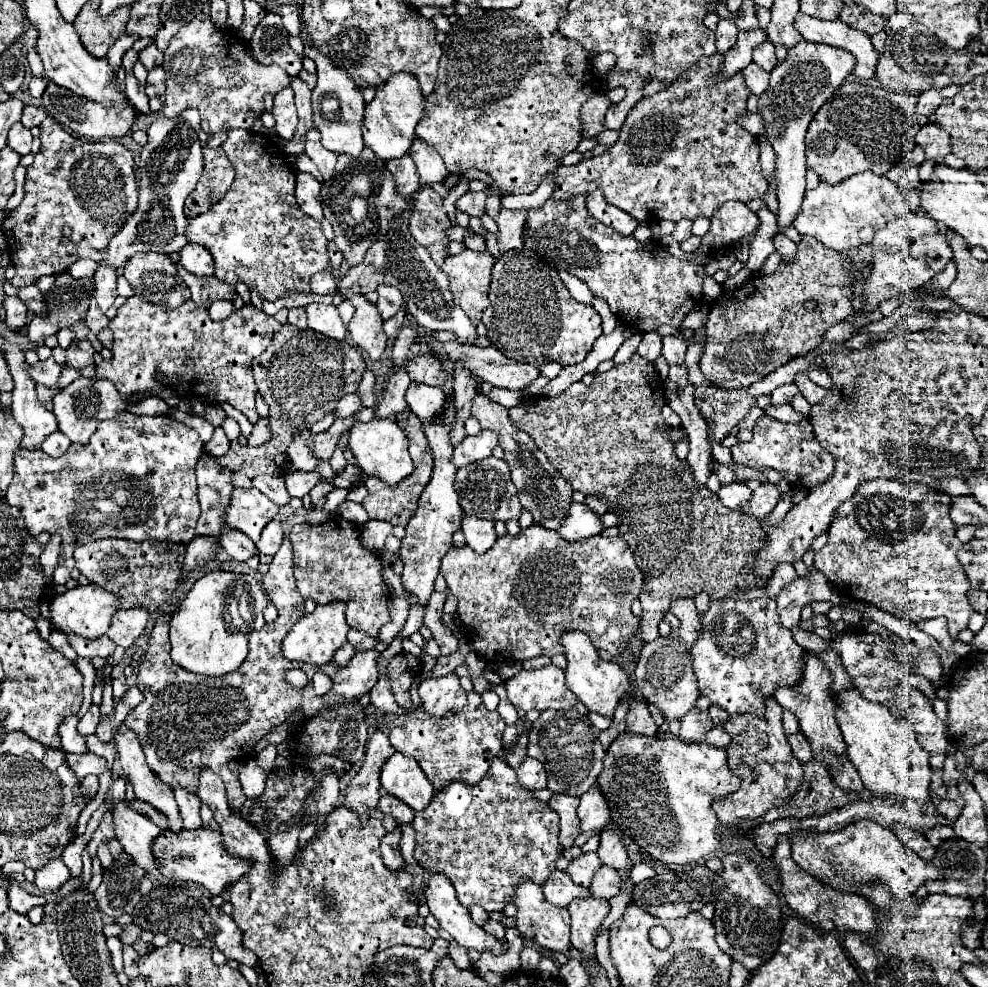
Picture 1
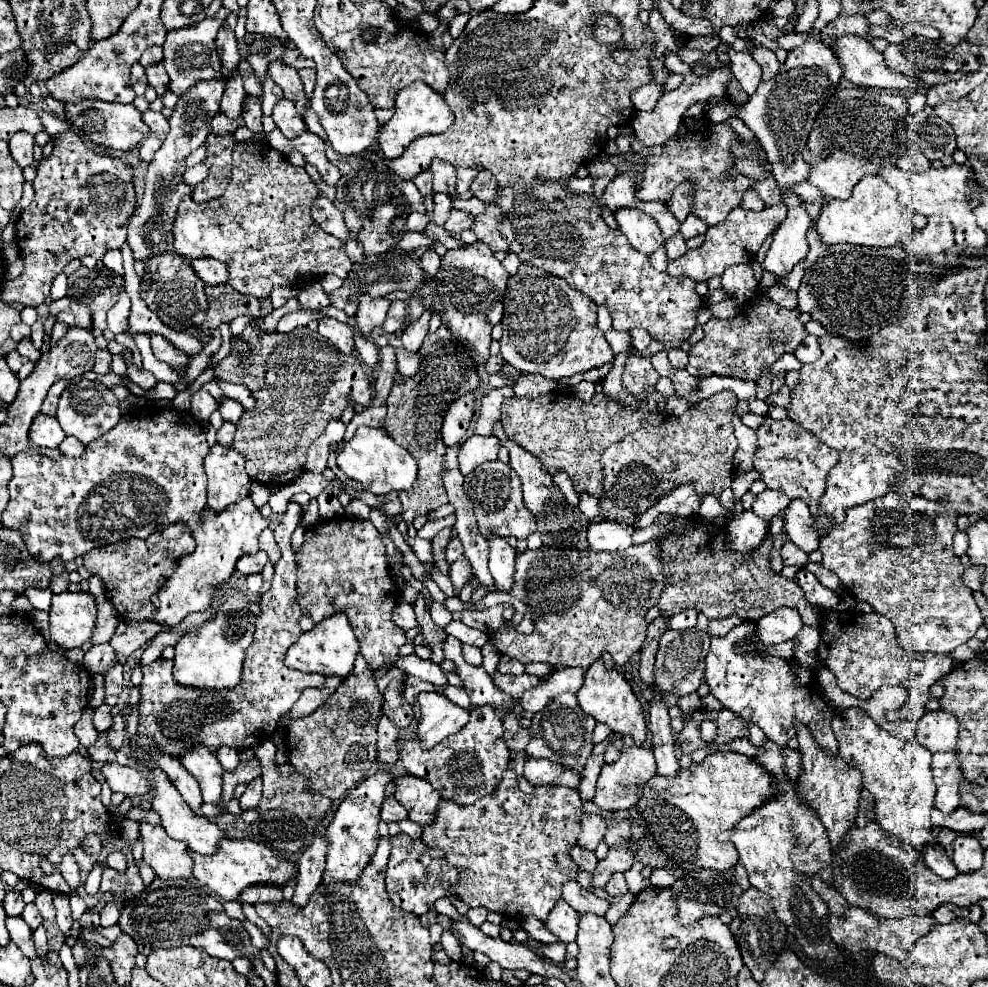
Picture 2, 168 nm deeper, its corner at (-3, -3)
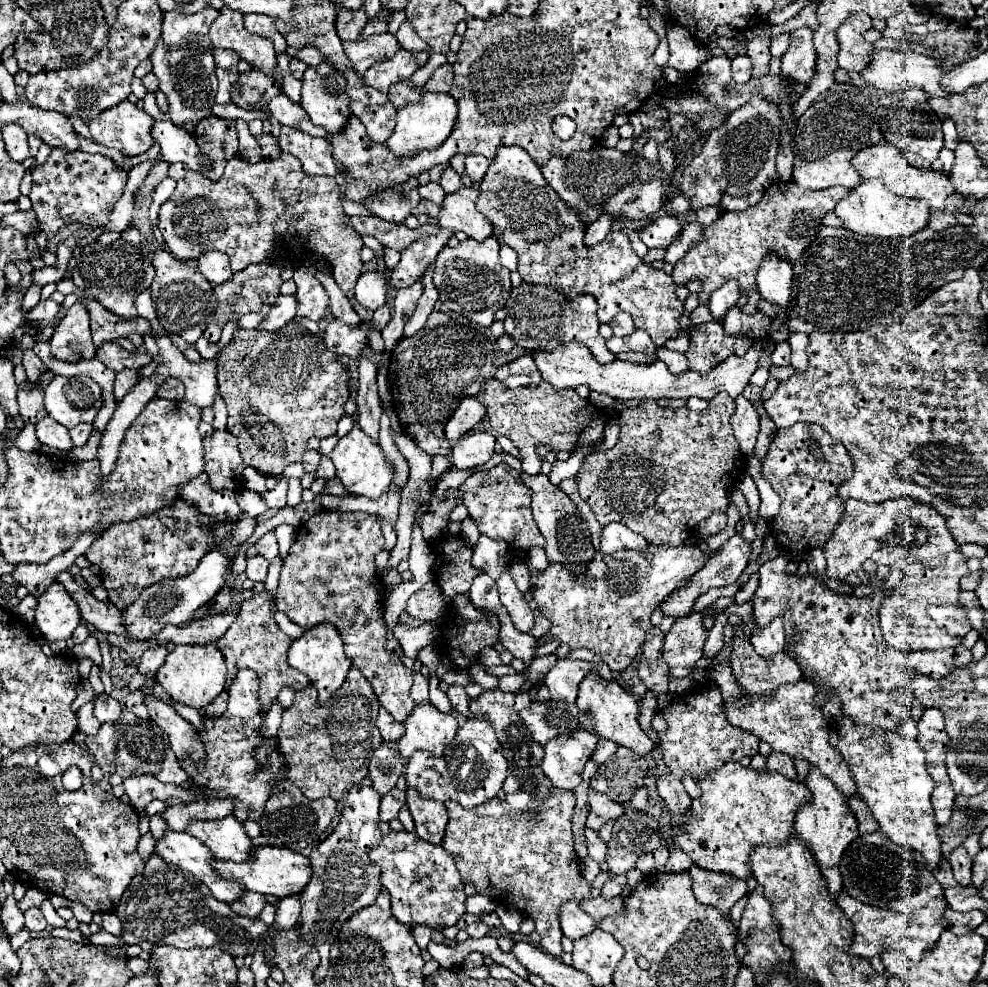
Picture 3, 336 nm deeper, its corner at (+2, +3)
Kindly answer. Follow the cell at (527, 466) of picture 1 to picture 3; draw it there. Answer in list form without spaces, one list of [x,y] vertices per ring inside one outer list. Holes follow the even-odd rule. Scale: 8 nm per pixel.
[[[521,471],[521,483],[525,483],[525,487],[529,487],[533,491],[531,509],[533,509],[535,523],[537,523],[541,535],[545,537],[545,553],[547,553],[549,563],[561,563],[563,567],[567,567],[569,571],[579,575],[595,555],[595,549],[591,543],[591,531],[579,511],[579,507],[571,501],[571,497],[567,497],[567,493],[563,493],[559,487],[551,485],[549,477],[543,473],[527,475],[525,471]]]

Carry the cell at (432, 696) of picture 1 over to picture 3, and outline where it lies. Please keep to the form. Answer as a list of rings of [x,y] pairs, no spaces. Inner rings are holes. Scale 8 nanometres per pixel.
[[[417,703],[413,715],[409,715],[403,725],[405,735],[397,741],[397,749],[403,759],[409,759],[411,753],[419,749],[441,755],[459,727],[453,713],[441,713],[431,703]]]

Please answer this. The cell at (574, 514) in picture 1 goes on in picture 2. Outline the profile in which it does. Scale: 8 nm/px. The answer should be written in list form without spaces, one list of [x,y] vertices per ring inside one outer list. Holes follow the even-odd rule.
[[[598,521],[592,523],[588,529],[588,543],[594,551],[620,551],[632,547],[632,533],[630,525],[614,525],[612,521]]]

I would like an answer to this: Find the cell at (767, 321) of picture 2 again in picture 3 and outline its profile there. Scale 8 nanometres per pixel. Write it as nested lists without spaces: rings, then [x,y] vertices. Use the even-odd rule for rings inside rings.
[[[717,321],[701,323],[691,329],[687,361],[691,371],[707,373],[733,353],[733,343],[739,335],[727,335]]]

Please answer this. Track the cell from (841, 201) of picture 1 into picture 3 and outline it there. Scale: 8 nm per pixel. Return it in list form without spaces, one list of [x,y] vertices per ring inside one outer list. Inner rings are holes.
[[[877,179],[861,181],[855,189],[849,191],[847,199],[841,199],[835,207],[835,215],[843,221],[843,227],[859,233],[859,235],[873,235],[873,237],[907,237],[921,229],[925,229],[929,219],[929,205],[925,201],[897,197],[885,189],[885,185]]]

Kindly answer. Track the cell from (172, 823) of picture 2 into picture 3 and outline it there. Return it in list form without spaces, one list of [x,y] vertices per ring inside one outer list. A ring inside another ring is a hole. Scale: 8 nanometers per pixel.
[[[227,815],[215,821],[189,821],[187,833],[205,843],[217,859],[225,861],[245,861],[253,849],[251,839],[247,837],[243,825],[235,815]]]

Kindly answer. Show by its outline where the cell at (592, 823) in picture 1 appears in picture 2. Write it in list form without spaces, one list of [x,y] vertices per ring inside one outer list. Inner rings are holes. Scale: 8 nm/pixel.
[[[624,737],[624,747],[622,753],[618,757],[618,761],[604,765],[602,773],[598,777],[596,783],[596,795],[594,795],[594,803],[602,809],[612,809],[612,811],[622,811],[622,809],[630,809],[638,803],[640,793],[638,787],[646,785],[650,781],[650,777],[654,777],[656,773],[656,763],[654,763],[654,755],[652,749],[646,747],[636,747],[634,741],[630,741],[628,737]]]

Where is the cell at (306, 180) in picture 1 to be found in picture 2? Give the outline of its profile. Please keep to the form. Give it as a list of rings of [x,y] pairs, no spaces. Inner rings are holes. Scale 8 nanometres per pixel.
[[[318,197],[318,201],[314,201],[312,213],[314,213],[314,221],[318,221],[318,225],[326,233],[330,233],[330,235],[334,235],[334,237],[338,237],[342,241],[352,239],[350,229],[344,223],[342,211],[336,209],[336,205],[332,201],[328,201],[326,197]]]

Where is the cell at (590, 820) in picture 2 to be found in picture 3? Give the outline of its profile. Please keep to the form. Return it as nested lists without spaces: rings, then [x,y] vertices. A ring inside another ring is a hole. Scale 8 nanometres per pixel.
[[[585,827],[584,835],[586,839],[587,849],[589,849],[589,857],[593,861],[605,861],[605,853],[607,853],[607,845],[599,839],[597,831]]]

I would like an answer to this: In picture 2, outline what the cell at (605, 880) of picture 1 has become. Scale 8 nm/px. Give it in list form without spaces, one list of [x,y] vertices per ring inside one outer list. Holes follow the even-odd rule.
[[[616,873],[604,889],[606,889],[606,893],[610,897],[620,897],[620,895],[628,893],[628,885],[626,885],[626,879],[624,879],[624,873]]]

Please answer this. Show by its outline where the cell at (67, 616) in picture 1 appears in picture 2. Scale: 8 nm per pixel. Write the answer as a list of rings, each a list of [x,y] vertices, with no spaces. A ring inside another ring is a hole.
[[[64,591],[54,595],[50,607],[50,639],[64,649],[82,647],[90,641],[96,613],[96,601],[90,593]]]

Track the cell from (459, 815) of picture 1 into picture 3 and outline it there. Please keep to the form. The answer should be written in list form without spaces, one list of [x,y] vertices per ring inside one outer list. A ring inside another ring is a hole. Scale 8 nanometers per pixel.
[[[553,789],[543,805],[531,799],[525,811],[511,809],[505,801],[495,797],[477,807],[463,808],[458,803],[444,803],[449,809],[449,823],[445,827],[445,837],[441,845],[455,857],[457,869],[463,883],[471,883],[477,893],[489,895],[503,903],[505,907],[515,907],[535,921],[535,931],[541,935],[541,947],[545,953],[559,957],[561,949],[561,927],[559,927],[559,907],[569,899],[587,899],[591,895],[589,883],[583,879],[579,869],[579,859],[573,849],[571,837],[571,817],[575,809],[575,793],[571,789]]]

